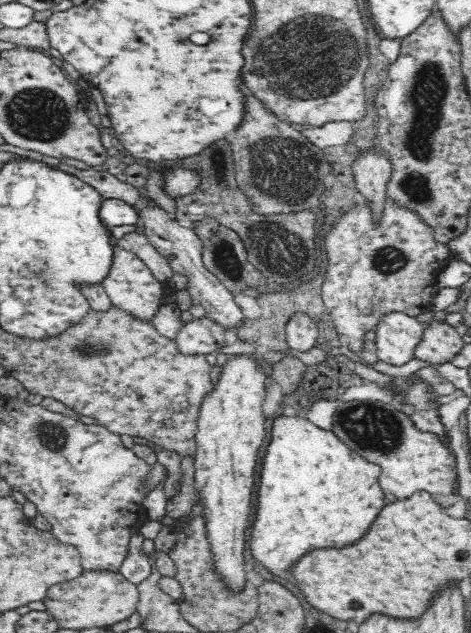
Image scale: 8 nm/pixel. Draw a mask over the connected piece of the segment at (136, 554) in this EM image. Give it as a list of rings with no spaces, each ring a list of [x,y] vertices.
[[[140,532],[135,533],[130,540],[131,543],[128,544],[127,556],[121,563],[118,571],[129,582],[138,585],[143,580],[149,578],[153,568],[151,567],[149,559],[141,553],[141,543],[144,540],[143,535]]]

